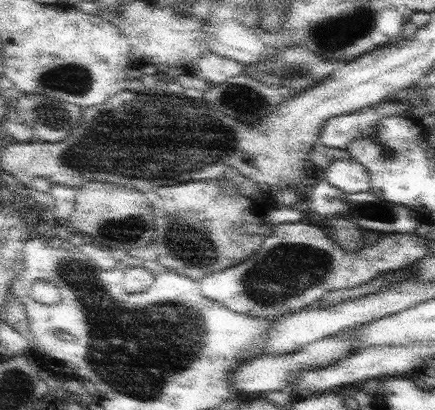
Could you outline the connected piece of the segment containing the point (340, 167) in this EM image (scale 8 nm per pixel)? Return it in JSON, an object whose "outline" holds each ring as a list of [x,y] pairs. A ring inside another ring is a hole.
{"outline":[[[352,158],[332,162],[326,169],[326,178],[346,194],[370,192],[370,174],[363,163]]]}

